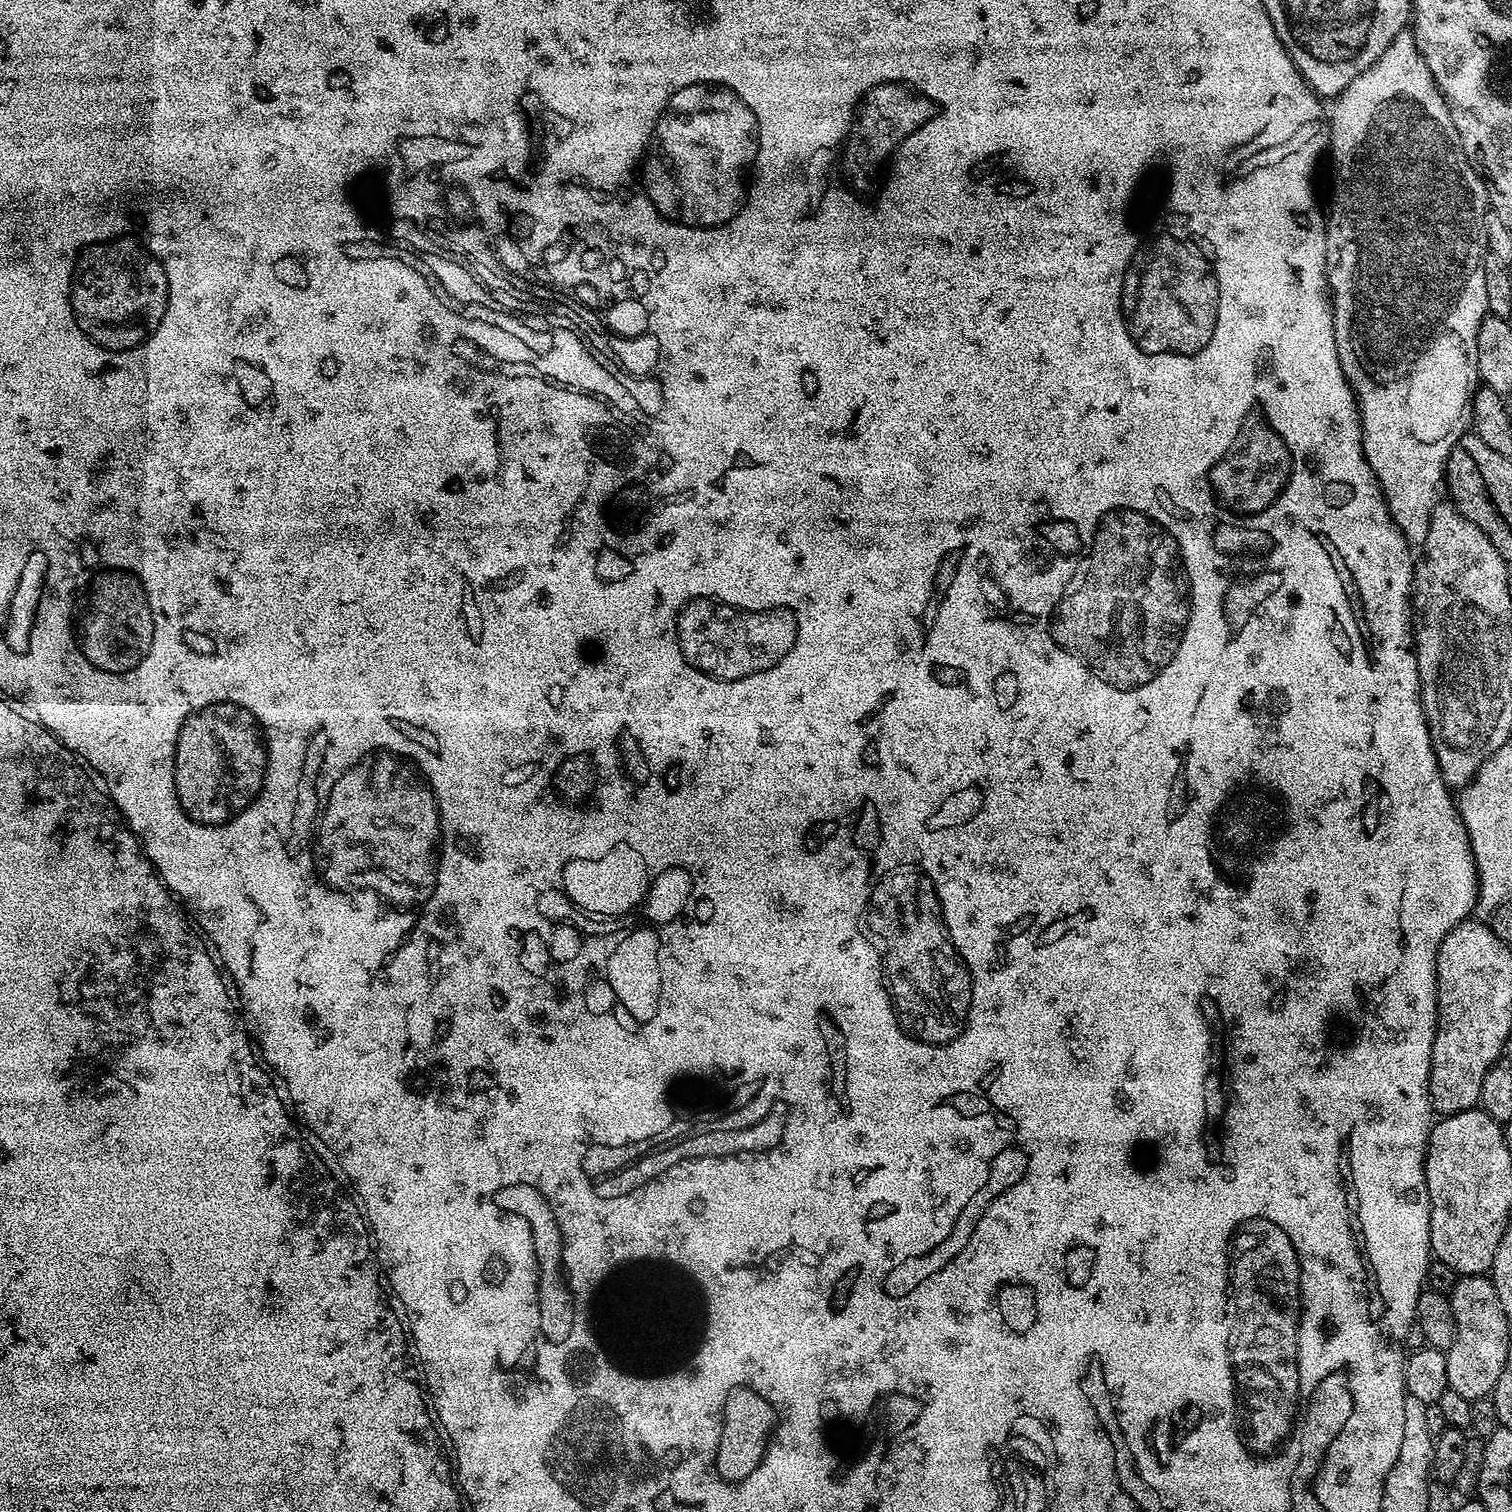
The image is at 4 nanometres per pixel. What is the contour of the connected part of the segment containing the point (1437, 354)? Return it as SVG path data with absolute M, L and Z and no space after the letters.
M1405 30L1398 34L1398 38L1394 38L1394 42L1383 54L1378 58L1378 62L1374 62L1369 68L1365 70L1358 78L1354 78L1354 82L1341 92L1339 96L1335 97L1332 108L1332 168L1336 171L1336 177L1333 178L1332 184L1336 187L1336 232L1327 233L1326 239L1328 241L1328 266L1326 269L1326 279L1328 282L1328 291L1332 302L1332 325L1334 326L1334 342L1338 350L1338 362L1342 366L1342 374L1344 379L1348 382L1348 387L1352 389L1353 397L1358 405L1358 415L1360 417L1360 427L1362 429L1362 443L1364 446L1364 456L1368 459L1368 465L1372 467L1372 473L1376 476L1376 482L1380 486L1381 493L1387 503L1388 512L1394 518L1394 522L1402 530L1409 545L1420 546L1423 545L1426 534L1430 530L1430 518L1434 514L1436 505L1441 499L1440 488L1442 492L1442 485L1446 480L1446 465L1448 463L1448 456L1454 450L1454 446L1459 444L1464 439L1466 433L1470 428L1470 408L1474 393L1477 391L1480 384L1480 375L1478 374L1478 330L1482 326L1485 316L1489 315L1488 303L1486 302L1486 249L1488 247L1488 229L1485 221L1490 216L1490 205L1488 202L1488 185L1484 183L1483 175L1474 167L1468 155L1464 153L1464 149L1459 139L1454 138L1451 131L1444 129L1445 122L1451 121L1452 110L1449 108L1444 95L1440 92L1440 87L1436 84L1436 79L1430 74L1430 66L1426 66L1426 62L1422 58L1422 54L1416 45L1415 35L1411 31Z

